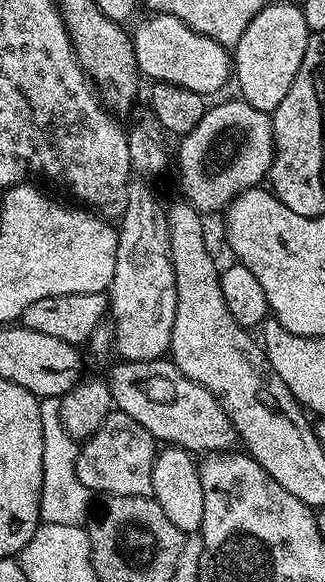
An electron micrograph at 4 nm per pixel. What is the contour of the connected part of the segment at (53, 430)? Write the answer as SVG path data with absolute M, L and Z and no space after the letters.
M43 398L39 405L41 414L43 453L42 453L42 493L39 497L40 518L54 525L83 526L88 515L92 492L86 489L77 477L77 453L79 444L62 429L60 398Z

